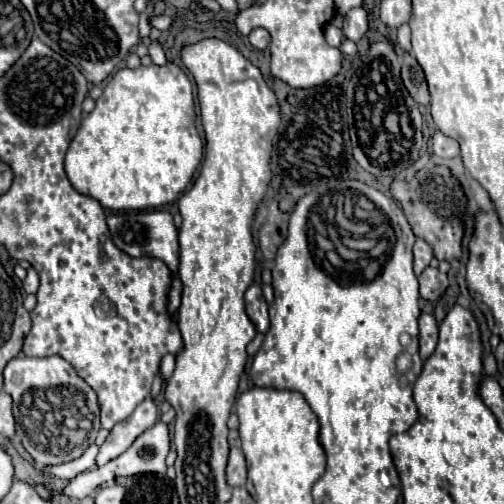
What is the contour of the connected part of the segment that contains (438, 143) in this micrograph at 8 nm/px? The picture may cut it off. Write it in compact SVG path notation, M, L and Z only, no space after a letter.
M440 130L434 132L434 138L432 138L432 148L434 148L434 154L440 156L440 158L456 158L460 156L460 146L454 138L442 134Z

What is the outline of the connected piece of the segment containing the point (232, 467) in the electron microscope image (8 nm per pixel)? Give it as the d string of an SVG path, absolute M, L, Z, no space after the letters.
M230 448L226 478L228 478L230 486L244 486L246 484L246 460L244 460L242 450L238 450L238 448Z

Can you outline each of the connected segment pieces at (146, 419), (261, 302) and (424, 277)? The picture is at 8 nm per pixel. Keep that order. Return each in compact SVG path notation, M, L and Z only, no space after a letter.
M144 400L138 404L138 408L122 422L118 422L112 430L110 436L106 438L106 442L100 446L98 452L98 466L106 464L108 460L120 456L122 452L126 452L130 448L130 444L146 430L150 428L154 422L158 420L158 408L152 400Z
M252 284L248 290L246 290L246 312L250 316L250 320L254 322L256 330L258 332L266 332L270 322L268 322L268 302L264 300L262 296L262 290L258 284Z
M430 266L418 276L418 282L420 282L420 296L424 300L432 300L432 302L438 300L449 286L446 274L442 274Z

